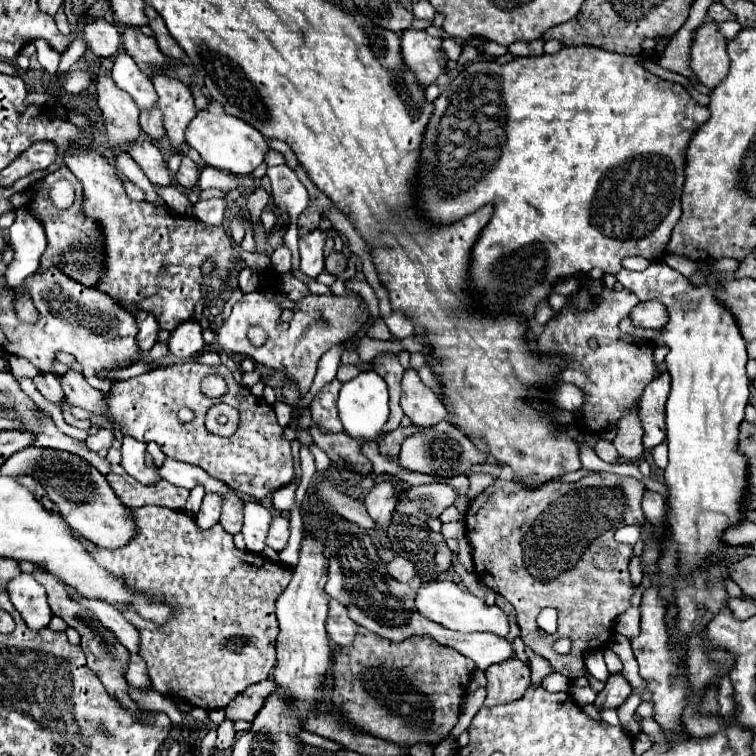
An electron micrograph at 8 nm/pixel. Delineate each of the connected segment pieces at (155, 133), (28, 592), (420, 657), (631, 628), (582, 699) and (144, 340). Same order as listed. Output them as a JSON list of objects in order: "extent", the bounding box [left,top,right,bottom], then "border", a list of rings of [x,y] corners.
[{"extent":[141,108,165,140],"border":[[[153,108],[153,112],[141,112],[141,128],[147,136],[151,136],[151,140],[159,140],[165,136],[165,128],[163,128],[163,120],[161,120],[161,112],[159,108]]]},{"extent":[9,572,53,630],"border":[[[21,572],[21,576],[15,576],[9,584],[9,594],[13,606],[31,630],[47,628],[53,612],[47,604],[45,588],[31,574]]]},{"extent":[333,630,475,746],"border":[[[359,630],[359,644],[351,644],[351,654],[347,652],[347,662],[333,666],[333,706],[363,732],[377,738],[413,746],[413,744],[439,744],[455,726],[461,710],[461,702],[471,682],[475,664],[455,652],[453,648],[439,646],[429,636],[415,636],[405,642],[393,644],[381,636]]]},{"extent":[615,606,641,640],"border":[[[631,606],[631,608],[627,608],[627,612],[623,612],[615,620],[615,632],[623,634],[623,636],[627,636],[631,640],[631,638],[635,638],[639,634],[639,620],[641,620],[639,608]]]},{"extent":[571,686,597,706],"border":[[[573,686],[573,688],[571,688],[571,698],[573,698],[579,706],[583,706],[583,704],[593,704],[595,696],[597,696],[597,694],[591,690],[591,686],[585,686],[585,688]]]},{"extent":[135,312,159,352],"border":[[[137,312],[135,318],[139,324],[139,336],[137,336],[139,350],[149,352],[159,338],[159,324],[155,324],[155,316],[151,316],[151,312]]]}]

